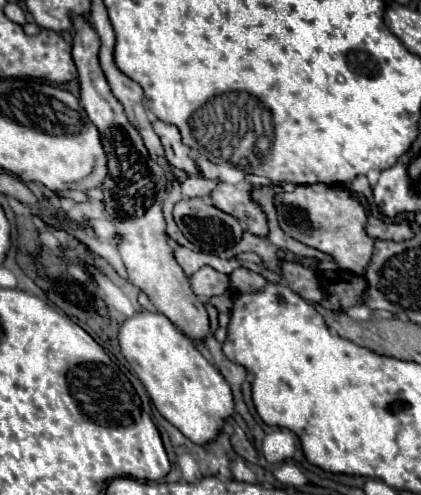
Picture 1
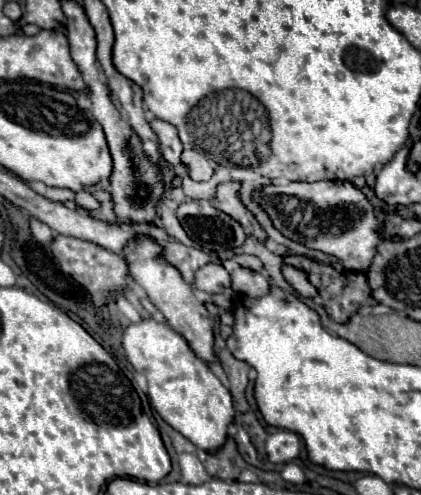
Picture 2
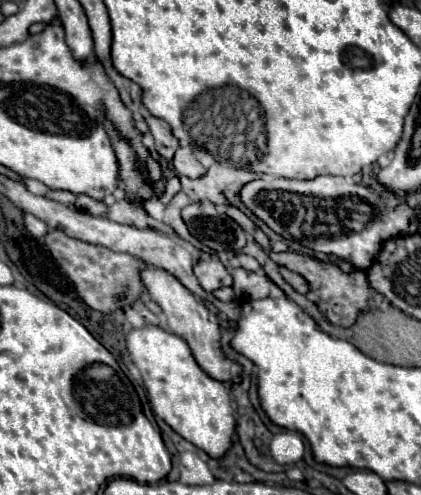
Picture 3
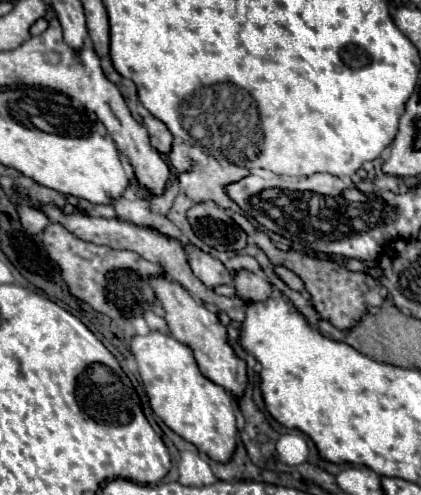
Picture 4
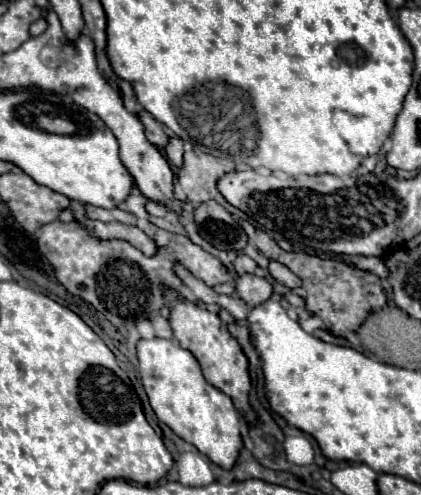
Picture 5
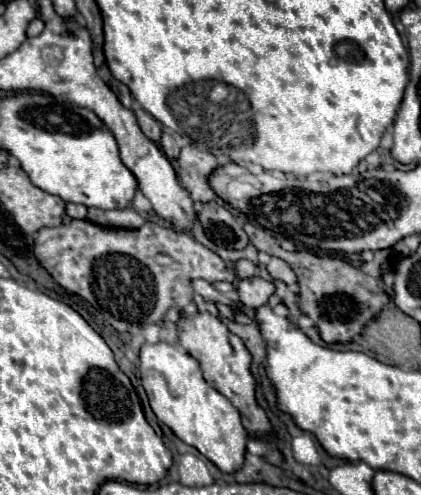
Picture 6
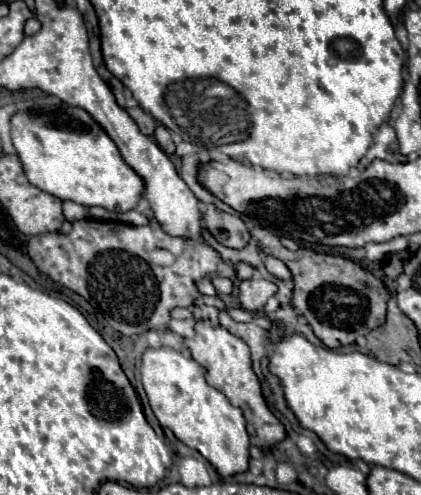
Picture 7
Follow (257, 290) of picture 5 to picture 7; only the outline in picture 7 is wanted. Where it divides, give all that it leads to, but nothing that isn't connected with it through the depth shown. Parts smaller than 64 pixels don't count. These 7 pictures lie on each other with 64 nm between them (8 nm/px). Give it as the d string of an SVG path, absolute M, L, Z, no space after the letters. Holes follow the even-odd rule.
M250 278L250 280L242 280L240 282L240 304L244 310L250 310L250 312L258 312L264 308L266 300L270 296L276 294L276 284L264 280L264 278Z

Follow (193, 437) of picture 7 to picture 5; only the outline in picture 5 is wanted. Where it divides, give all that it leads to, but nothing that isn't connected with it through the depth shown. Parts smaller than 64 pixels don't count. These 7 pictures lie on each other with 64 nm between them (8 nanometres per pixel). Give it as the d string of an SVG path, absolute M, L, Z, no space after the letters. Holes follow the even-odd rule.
M138 340L136 356L138 372L156 416L166 426L170 426L182 440L194 444L214 464L226 470L232 468L242 448L242 436L238 428L238 412L230 396L204 380L198 360L176 340Z

